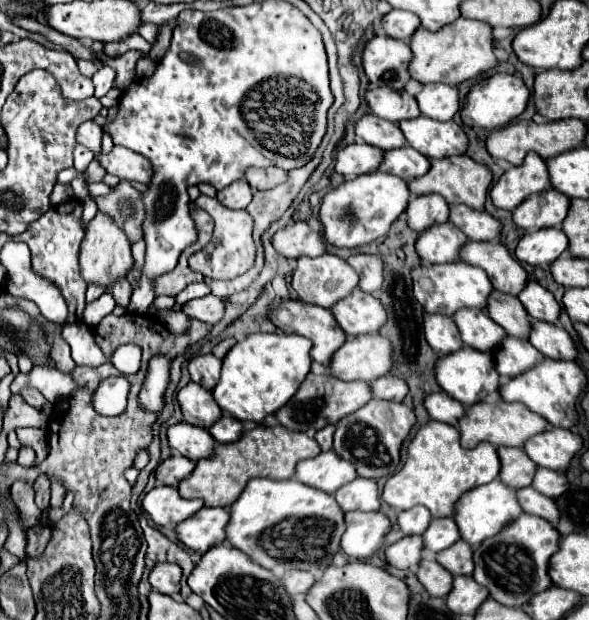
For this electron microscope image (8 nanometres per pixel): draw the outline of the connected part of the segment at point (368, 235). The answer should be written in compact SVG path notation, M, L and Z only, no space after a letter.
M373 171L359 175L351 181L341 183L339 187L325 193L319 221L325 229L325 241L339 249L353 249L363 247L379 237L383 237L391 223L405 211L409 201L407 183L395 175Z

